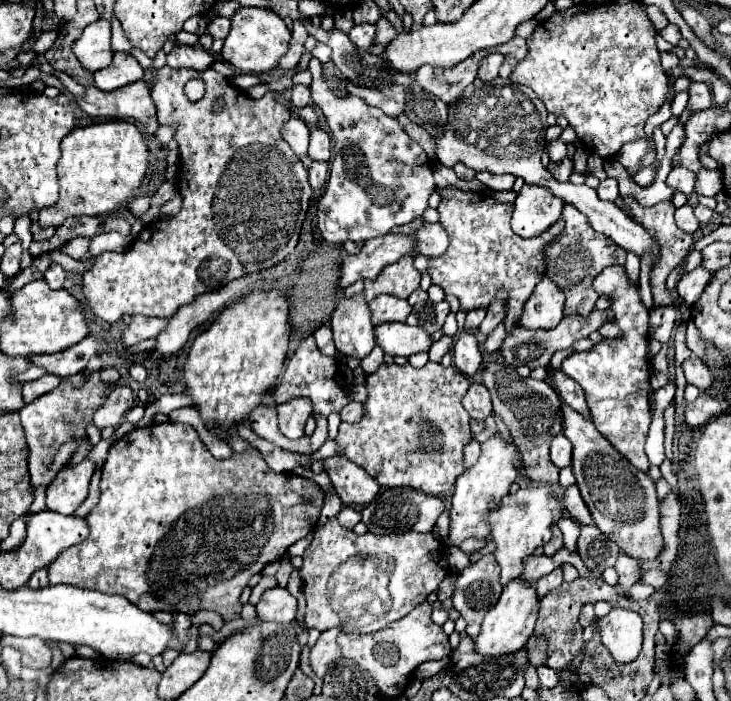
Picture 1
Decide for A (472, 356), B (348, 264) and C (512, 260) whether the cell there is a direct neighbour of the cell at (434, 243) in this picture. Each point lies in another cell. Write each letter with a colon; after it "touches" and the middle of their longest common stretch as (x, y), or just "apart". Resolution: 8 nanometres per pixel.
A: apart
B: touches (416, 242)
C: touches (448, 241)

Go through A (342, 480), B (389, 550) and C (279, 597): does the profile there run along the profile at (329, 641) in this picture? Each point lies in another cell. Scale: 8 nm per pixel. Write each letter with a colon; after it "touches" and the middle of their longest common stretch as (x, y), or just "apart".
A: apart
B: touches (331, 627)
C: apart

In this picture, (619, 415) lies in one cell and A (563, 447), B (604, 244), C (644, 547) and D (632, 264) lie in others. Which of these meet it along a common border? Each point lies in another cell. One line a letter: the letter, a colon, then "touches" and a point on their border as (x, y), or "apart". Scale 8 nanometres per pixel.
A: apart
B: touches (600, 273)
C: touches (615, 447)
D: touches (628, 279)

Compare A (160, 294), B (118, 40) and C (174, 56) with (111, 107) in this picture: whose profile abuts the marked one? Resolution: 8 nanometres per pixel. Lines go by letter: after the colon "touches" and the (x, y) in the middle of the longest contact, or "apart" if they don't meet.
A: touches (154, 103)
B: apart
C: apart

